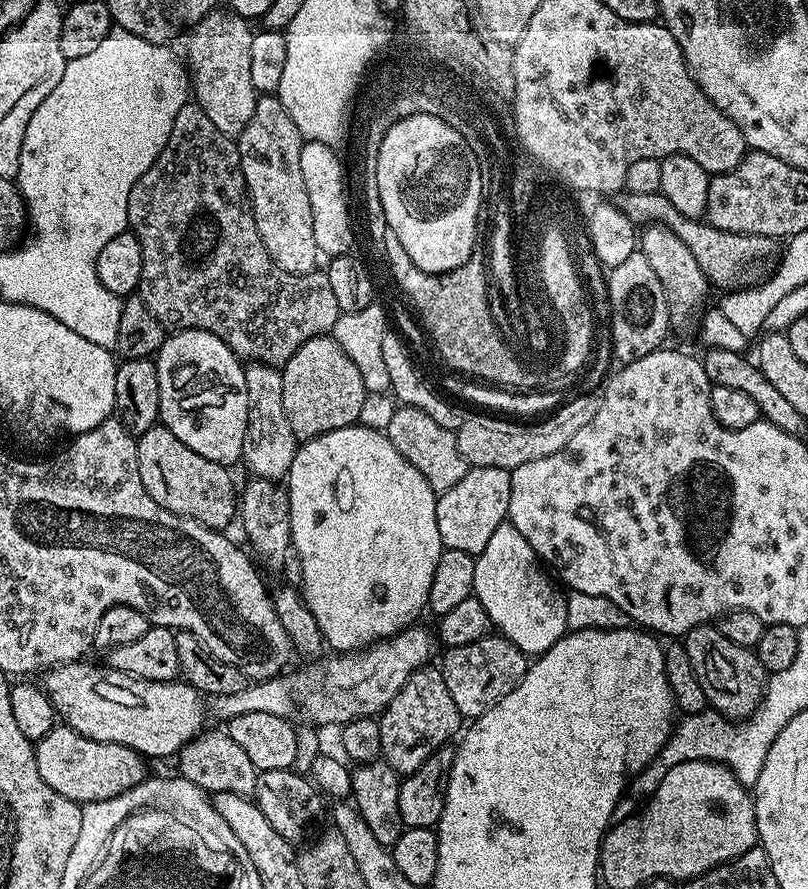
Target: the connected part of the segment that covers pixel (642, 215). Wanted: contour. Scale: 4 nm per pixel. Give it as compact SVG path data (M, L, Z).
M624 190L615 197L614 203L637 226L659 222L665 224L674 234L678 234L678 238L682 238L682 242L686 242L686 246L690 248L690 254L694 254L698 266L702 266L702 274L712 286L732 283L747 270L748 264L756 264L759 260L766 259L776 248L777 241L770 236L755 236L745 232L723 232L703 219L690 220L678 214L678 210L674 210L674 206L670 206L670 202L660 192L634 194Z

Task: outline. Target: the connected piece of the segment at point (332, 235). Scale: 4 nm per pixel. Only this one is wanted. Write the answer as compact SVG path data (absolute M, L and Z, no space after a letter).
M309 140L302 146L302 182L310 194L310 214L314 218L314 242L325 257L343 256L352 244L352 220L348 217L345 165L333 162L335 152L322 142Z

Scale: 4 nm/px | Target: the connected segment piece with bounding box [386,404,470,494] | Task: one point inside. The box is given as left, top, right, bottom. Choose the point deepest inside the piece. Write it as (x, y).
(433, 451)

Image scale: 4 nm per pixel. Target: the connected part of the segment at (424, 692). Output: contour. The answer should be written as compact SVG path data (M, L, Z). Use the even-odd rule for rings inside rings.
M425 666L413 673L398 696L378 716L380 756L401 774L418 770L426 758L449 743L451 736L455 737L462 728L462 717L458 706L454 706L454 698L450 698L450 690L446 690L443 671L432 667Z

